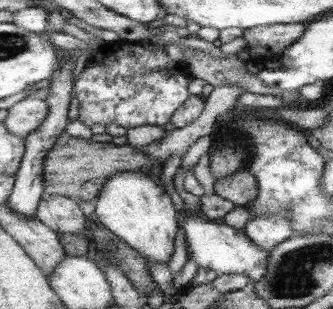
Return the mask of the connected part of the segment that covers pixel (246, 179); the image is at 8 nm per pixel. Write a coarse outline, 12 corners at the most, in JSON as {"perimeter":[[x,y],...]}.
{"perimeter":[[247,169],[214,181],[214,193],[240,206],[258,197]]}

